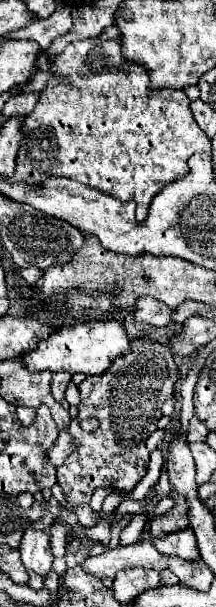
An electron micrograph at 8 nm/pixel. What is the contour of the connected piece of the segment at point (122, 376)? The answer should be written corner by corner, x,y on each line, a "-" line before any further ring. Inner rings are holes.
145,335
135,339
133,351
127,353
127,357
119,357
119,361
111,365
111,373
105,373
103,377
87,377
79,385
79,417
93,417
99,421
99,427
87,433
79,423
71,421
69,433
75,449
57,469
57,481
69,501
65,509
73,511
75,507
89,503
97,487
131,491
143,479
149,463
145,441
157,429
157,423
163,417
161,405
173,397
177,379
179,367
173,353

